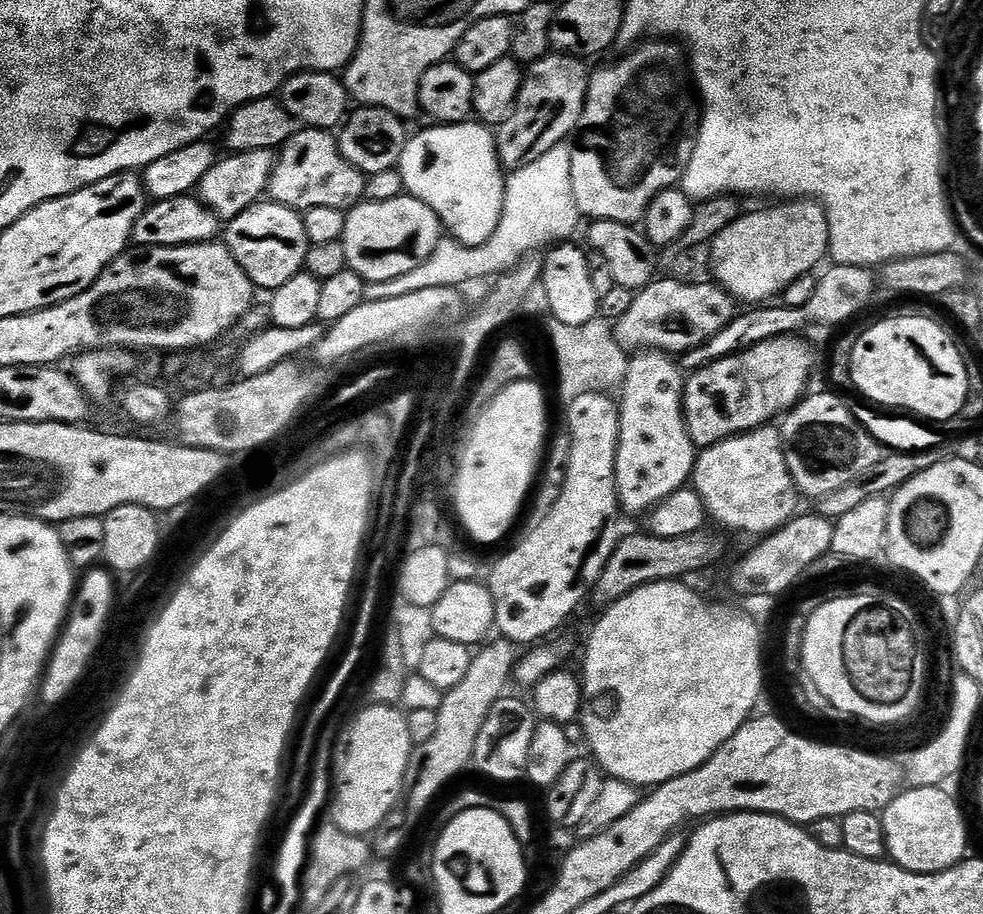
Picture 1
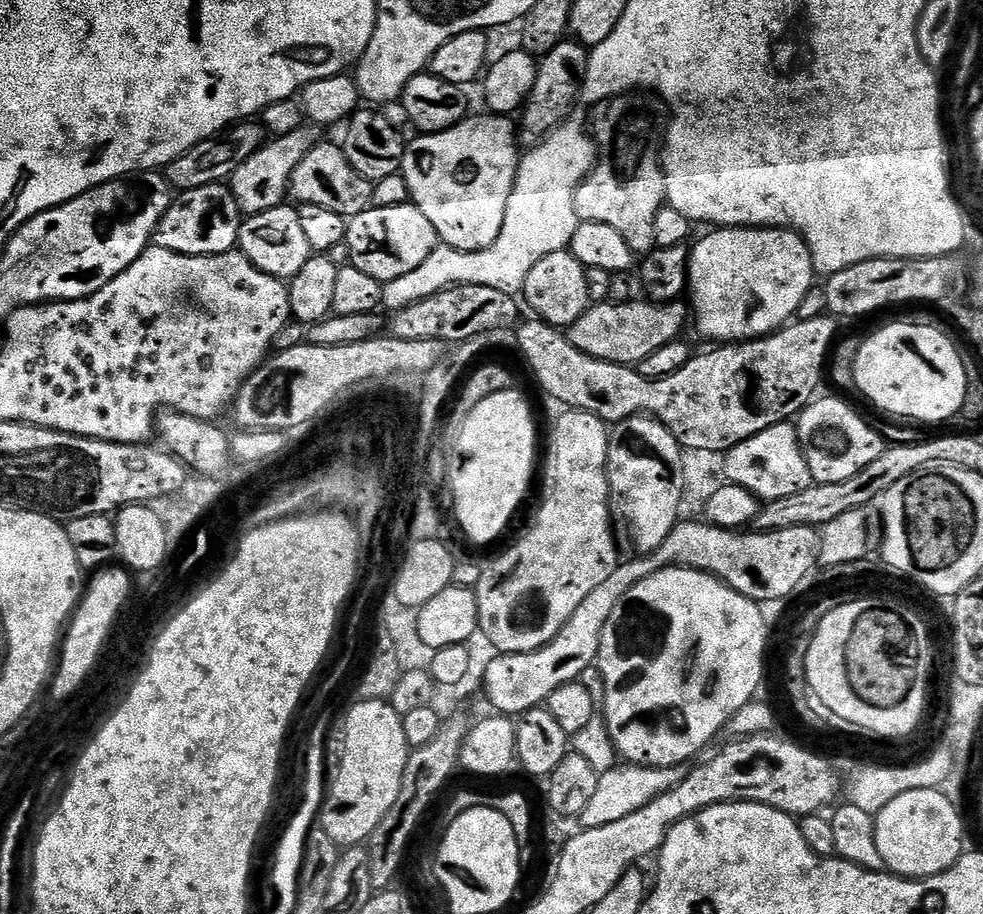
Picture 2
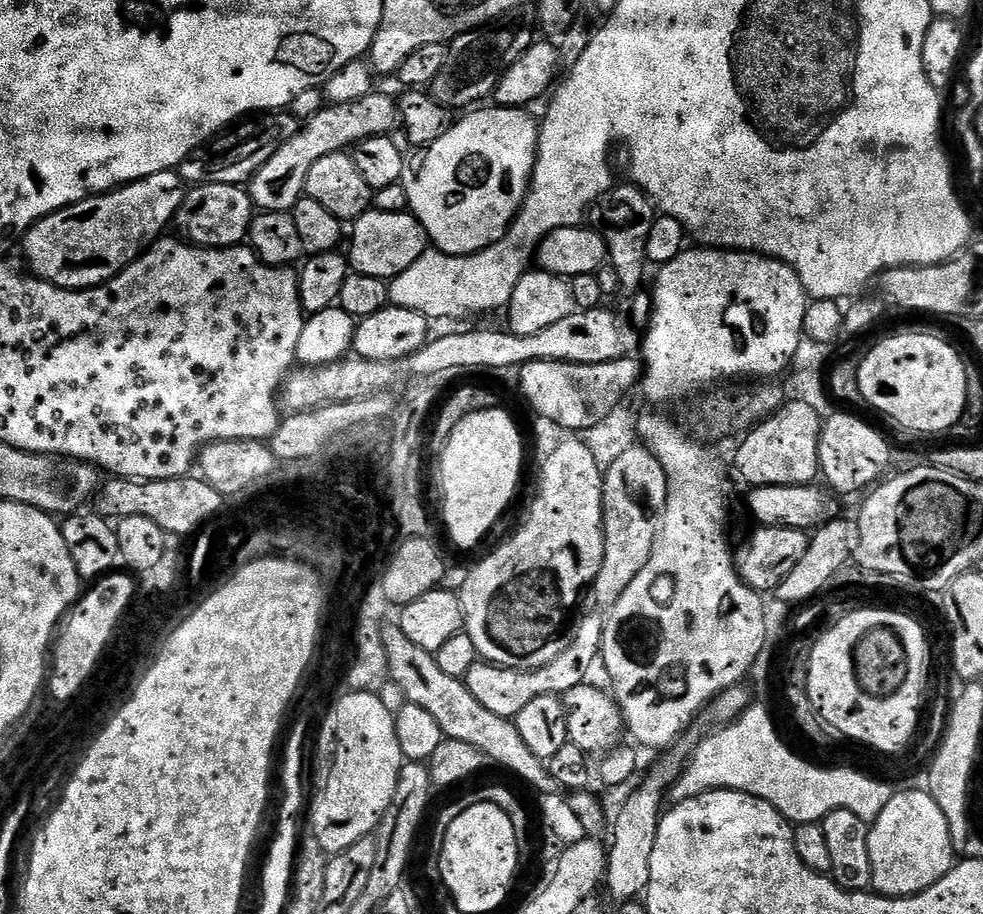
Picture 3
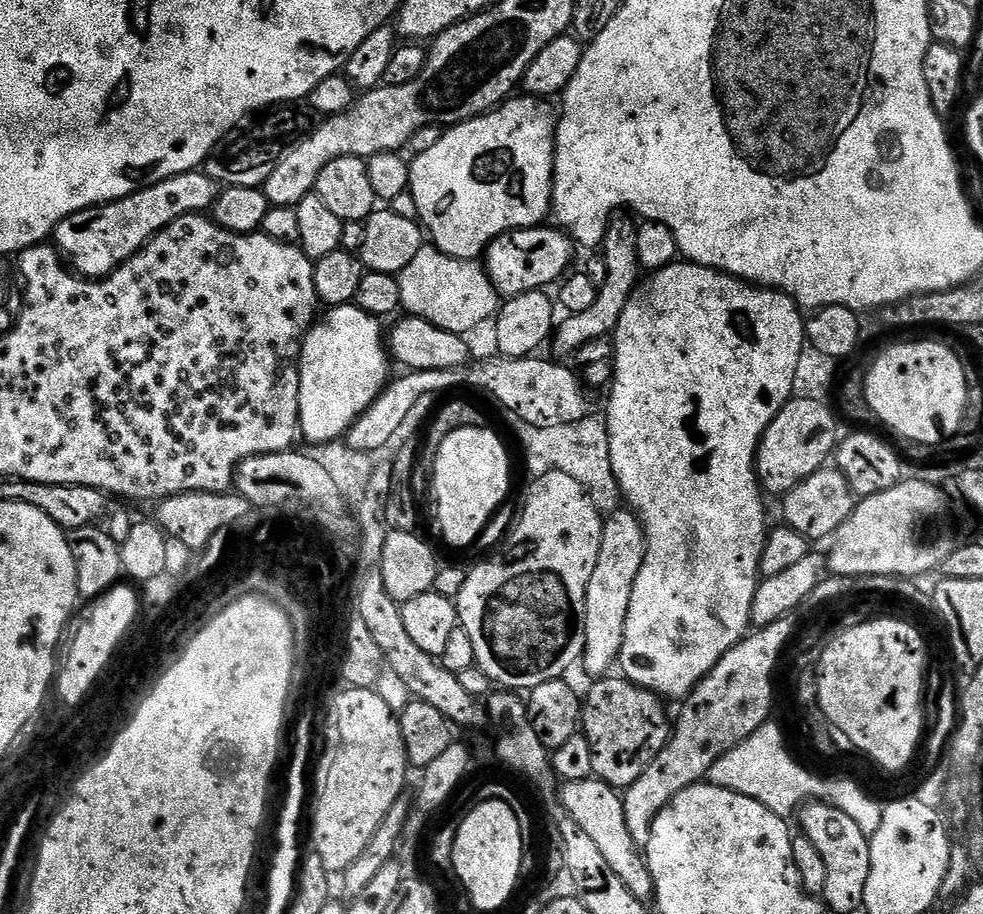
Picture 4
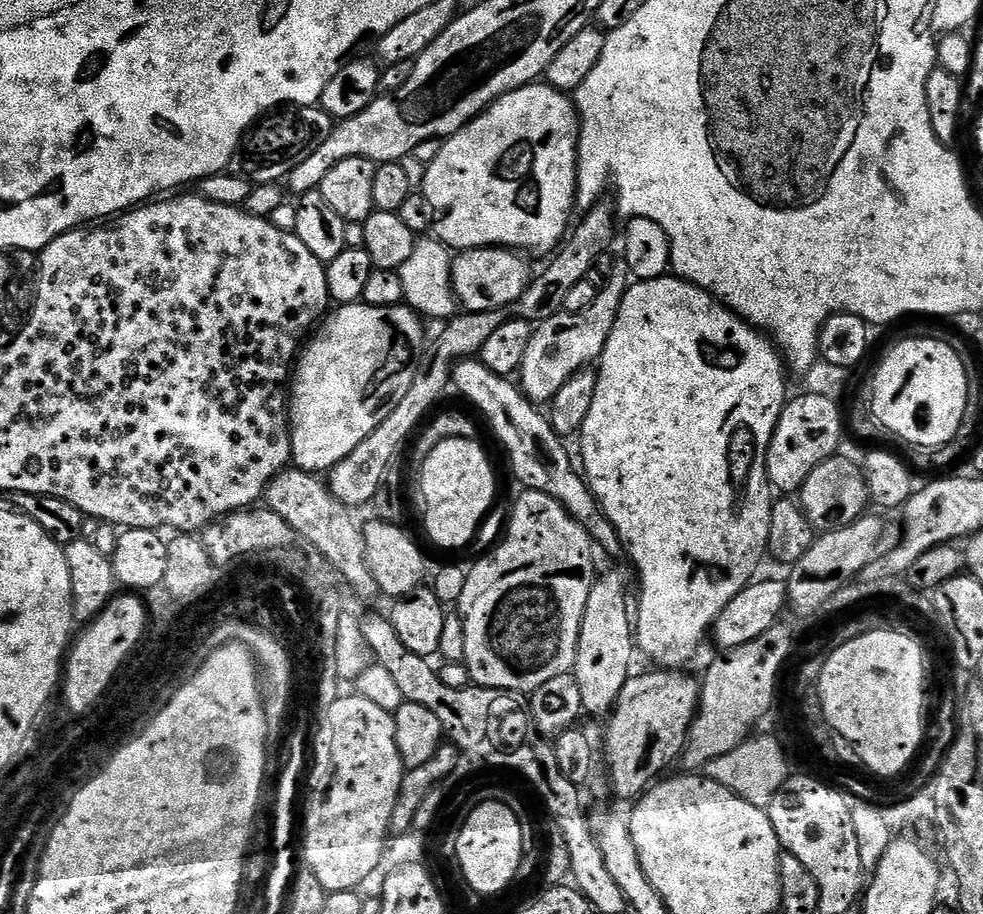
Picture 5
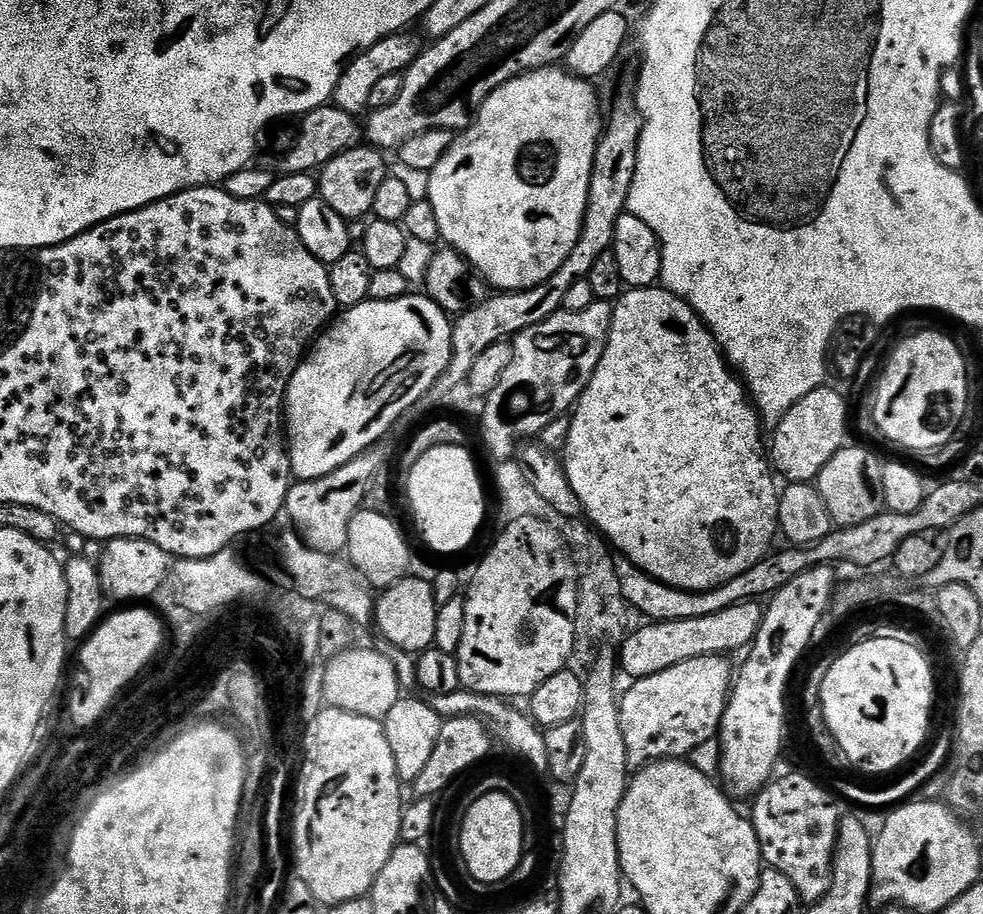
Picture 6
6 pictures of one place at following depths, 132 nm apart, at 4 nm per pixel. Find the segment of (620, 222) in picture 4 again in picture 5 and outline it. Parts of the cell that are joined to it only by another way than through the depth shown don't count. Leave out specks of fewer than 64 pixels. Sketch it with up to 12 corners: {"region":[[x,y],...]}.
{"region":[[612,269],[594,302],[533,331],[518,384],[533,402],[595,365],[630,283]]}

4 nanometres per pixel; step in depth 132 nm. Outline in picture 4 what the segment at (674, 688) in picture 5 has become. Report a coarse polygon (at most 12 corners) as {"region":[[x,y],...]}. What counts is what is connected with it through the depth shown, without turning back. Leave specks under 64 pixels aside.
{"region":[[612,674],[582,700],[595,779],[623,790],[670,739],[665,701]]}

